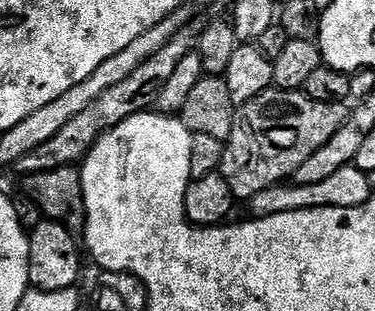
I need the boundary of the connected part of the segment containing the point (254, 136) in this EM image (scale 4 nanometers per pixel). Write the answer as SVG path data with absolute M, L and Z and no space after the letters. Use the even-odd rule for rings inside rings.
M265 90L256 100L237 107L232 132L225 140L222 179L232 188L235 199L249 200L269 186L285 183L312 156L336 136L348 117L346 102L320 104L297 90Z

